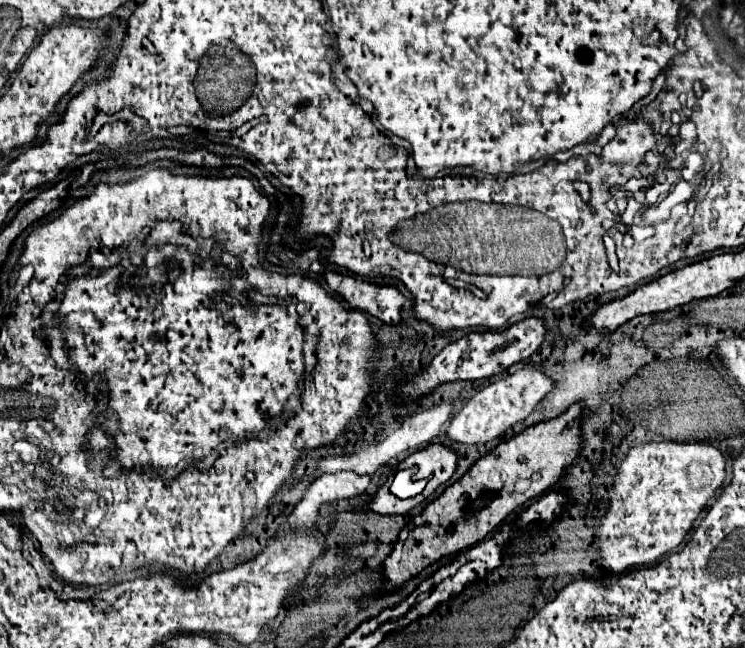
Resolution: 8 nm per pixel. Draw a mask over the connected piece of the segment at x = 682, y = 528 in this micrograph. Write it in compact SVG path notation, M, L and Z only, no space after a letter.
M661 441L661 443L645 443L633 447L619 467L613 491L609 493L607 517L601 523L599 549L601 557L607 561L607 571L621 573L633 565L647 565L657 561L661 555L677 549L683 543L683 539L689 535L701 511L707 507L709 499L715 497L723 481L725 481L725 457L713 445Z

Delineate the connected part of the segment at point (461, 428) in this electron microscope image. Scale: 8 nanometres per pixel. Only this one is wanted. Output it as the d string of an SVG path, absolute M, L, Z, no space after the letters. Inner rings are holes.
M527 365L515 371L513 375L507 375L505 379L499 379L487 385L485 389L481 389L479 393L475 393L469 399L469 403L453 417L451 425L447 427L447 437L461 443L477 443L477 445L493 441L495 437L501 437L505 429L515 425L517 421L523 421L537 407L537 403L547 393L553 391L553 387L555 383L545 371L541 371L539 367Z

